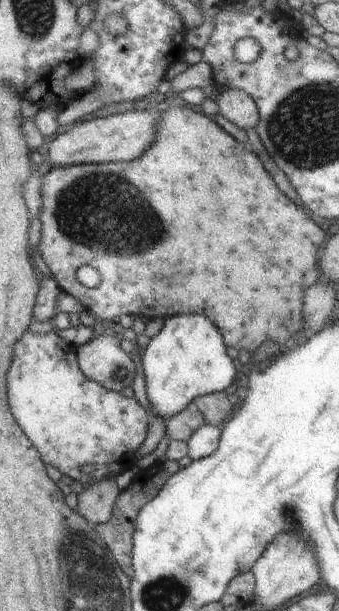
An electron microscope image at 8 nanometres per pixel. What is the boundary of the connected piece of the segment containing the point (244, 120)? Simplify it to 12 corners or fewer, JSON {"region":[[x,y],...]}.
{"region":[[241,89],[220,90],[216,101],[229,122],[257,128],[258,108]]}

